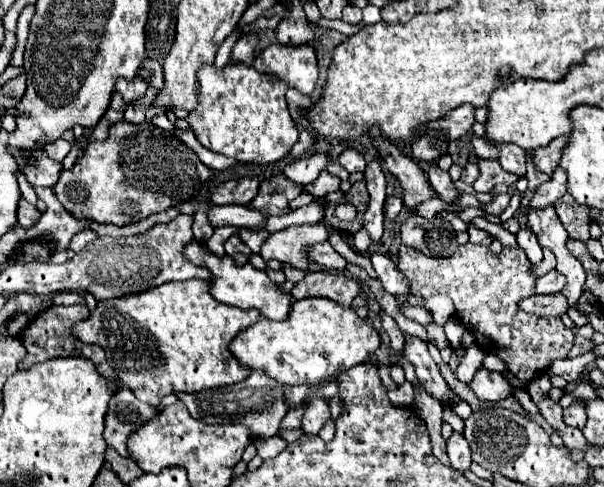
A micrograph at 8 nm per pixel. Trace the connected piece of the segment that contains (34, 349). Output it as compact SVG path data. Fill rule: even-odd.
M52 305L46 311L40 311L36 317L32 317L30 323L18 335L18 339L26 347L26 357L18 363L18 369L28 369L28 367L36 365L36 363L42 363L42 361L48 361L48 359L54 359L54 357L86 357L86 359L90 359L96 365L96 371L104 379L108 379L110 383L116 385L116 391L118 391L120 389L120 379L114 373L114 369L108 365L108 361L104 357L104 351L98 345L80 345L78 341L72 339L72 333L70 333L72 325L76 321L80 321L80 319L86 319L88 313L90 311L88 311L86 305L70 305L70 307Z

